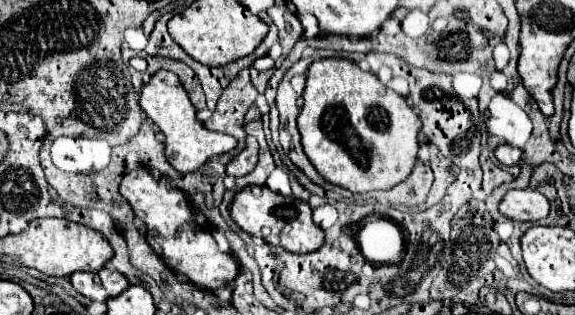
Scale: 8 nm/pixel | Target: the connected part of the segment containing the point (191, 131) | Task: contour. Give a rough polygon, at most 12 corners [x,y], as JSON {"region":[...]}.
{"region":[[172,72],[142,86],[140,108],[160,128],[182,174],[236,148],[204,128]]}

